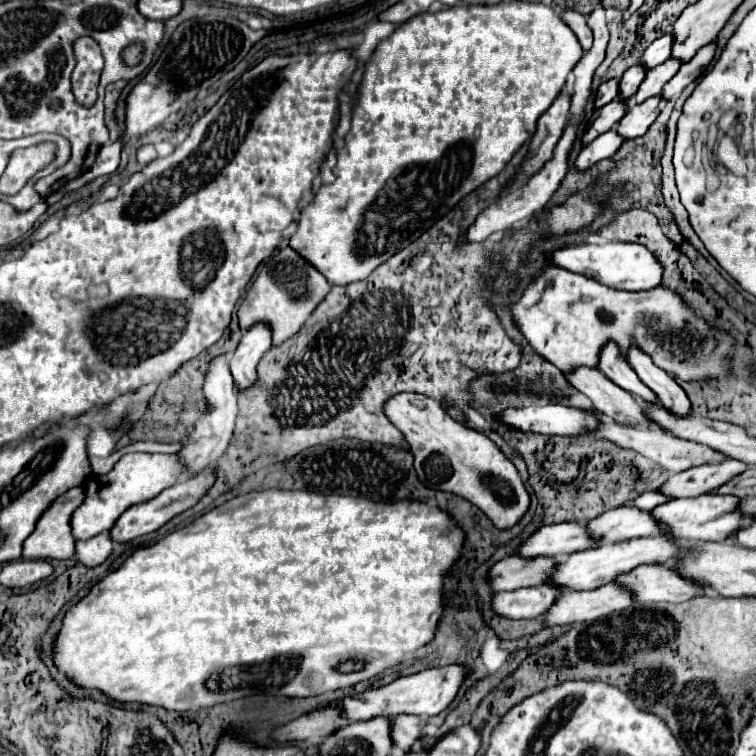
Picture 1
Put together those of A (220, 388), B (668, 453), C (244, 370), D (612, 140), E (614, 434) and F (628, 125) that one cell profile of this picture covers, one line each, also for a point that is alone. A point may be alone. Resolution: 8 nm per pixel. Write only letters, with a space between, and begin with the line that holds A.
A
B E
C
D
F

